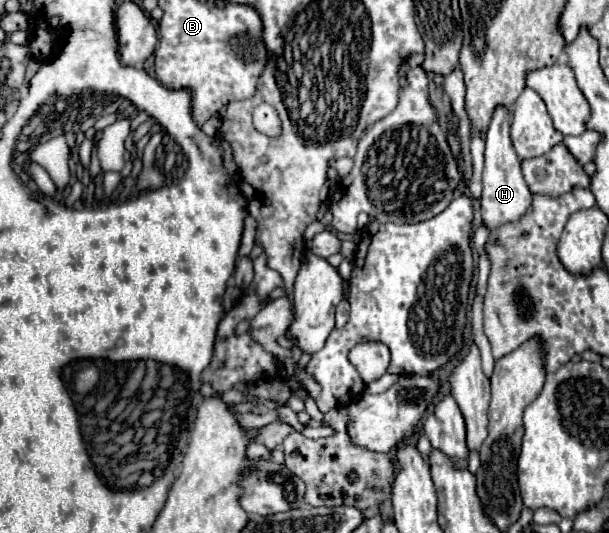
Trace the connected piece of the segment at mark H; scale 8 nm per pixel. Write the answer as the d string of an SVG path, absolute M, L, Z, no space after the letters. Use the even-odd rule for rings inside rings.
M498 106L494 110L492 122L486 130L486 152L484 152L484 174L482 174L482 220L486 226L498 228L500 224L506 224L508 220L518 220L528 208L532 206L532 192L528 190L522 172L520 172L520 160L516 156L516 150L510 142L510 110L506 106Z

